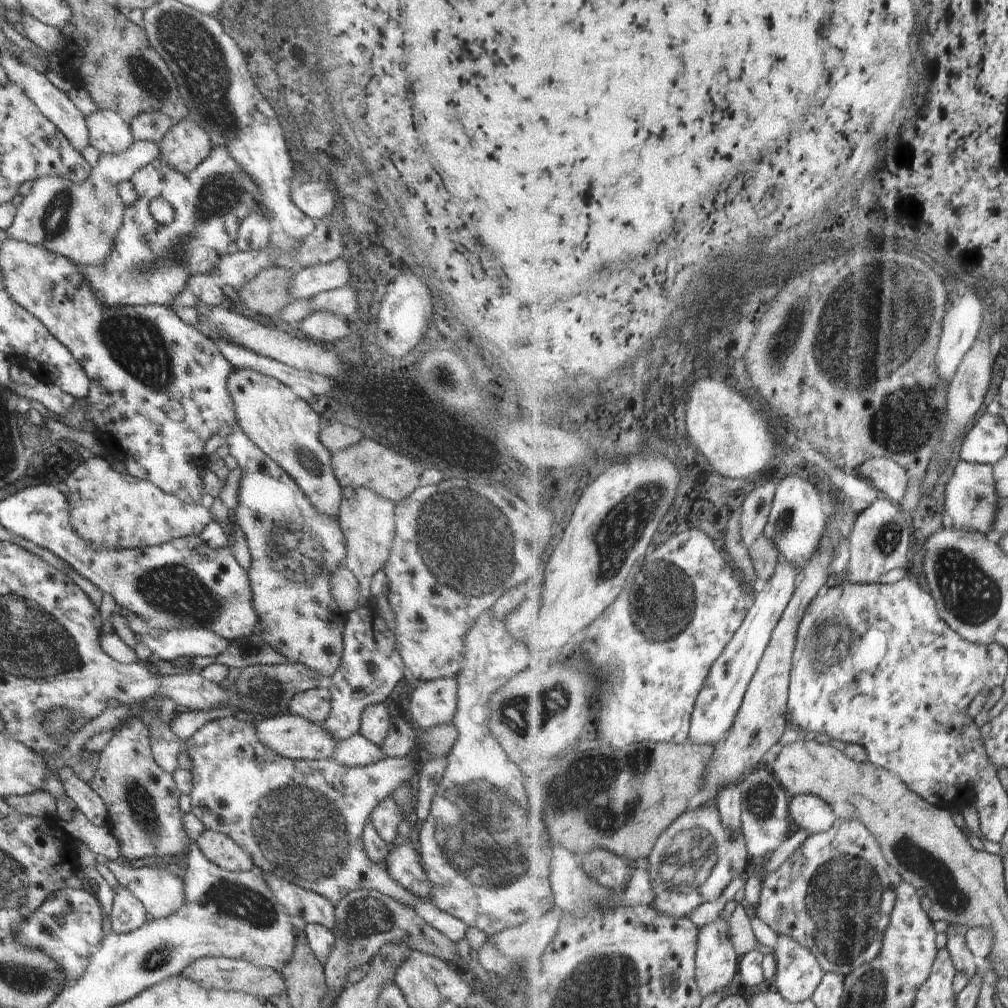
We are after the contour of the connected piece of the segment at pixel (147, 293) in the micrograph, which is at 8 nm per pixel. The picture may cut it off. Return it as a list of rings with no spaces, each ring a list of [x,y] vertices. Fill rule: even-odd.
[[[214,147],[187,175],[175,171],[169,164],[154,159],[148,166],[137,170],[130,180],[138,194],[134,204],[125,207],[123,223],[115,236],[115,244],[102,266],[77,265],[96,300],[103,307],[160,305],[170,307],[176,297],[186,288],[192,275],[210,275],[224,255],[228,246],[236,240],[240,223],[260,206],[260,188],[245,174],[245,170],[229,155],[226,147]],[[164,198],[174,209],[174,220],[166,225],[158,223],[150,213],[150,202]]]

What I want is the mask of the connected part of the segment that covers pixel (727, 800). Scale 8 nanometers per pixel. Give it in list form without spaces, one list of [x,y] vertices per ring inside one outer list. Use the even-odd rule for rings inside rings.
[[[732,783],[719,792],[717,807],[730,832],[743,834],[743,794],[740,783]]]

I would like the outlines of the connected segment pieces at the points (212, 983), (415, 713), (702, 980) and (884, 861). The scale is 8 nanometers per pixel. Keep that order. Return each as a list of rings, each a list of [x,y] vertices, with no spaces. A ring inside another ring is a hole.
[[[204,957],[191,962],[179,974],[181,977],[188,977],[196,984],[202,985],[205,989],[217,991],[242,991],[265,999],[271,996],[282,996],[285,994],[285,983],[283,976],[274,969],[261,969],[254,963],[244,959],[232,957]]]
[[[455,677],[424,681],[409,696],[410,705],[404,715],[418,730],[449,723],[457,709],[457,690]]]
[[[718,919],[716,922],[700,929],[696,980],[701,990],[700,997],[705,1000],[706,997],[718,993],[724,993],[725,991],[730,993],[734,991],[739,978],[741,961],[738,958],[739,954],[729,931],[729,921]]]
[[[838,818],[832,830],[810,835],[777,871],[768,875],[757,916],[779,935],[793,936],[815,952],[826,973],[851,977],[857,968],[882,955],[899,886],[904,881],[864,821]]]

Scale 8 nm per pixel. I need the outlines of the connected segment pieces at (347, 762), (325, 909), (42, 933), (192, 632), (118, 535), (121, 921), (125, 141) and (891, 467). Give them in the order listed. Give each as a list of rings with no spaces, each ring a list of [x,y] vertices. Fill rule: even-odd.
[[[358,732],[339,740],[332,757],[347,767],[365,767],[384,759],[385,752],[380,745],[370,742]]]
[[[253,868],[251,871],[269,884],[274,896],[277,896],[298,924],[322,925],[335,932],[335,906],[326,897],[260,869]]]
[[[66,887],[48,898],[32,914],[17,927],[14,942],[20,941],[29,949],[42,949],[46,951],[60,966],[69,984],[80,980],[84,976],[88,960],[100,948],[103,939],[102,933],[102,911],[99,900],[85,887],[75,889]]]
[[[117,608],[116,613],[122,615],[126,619],[126,624],[135,634],[135,637],[141,643],[144,643],[151,652],[158,654],[162,659],[163,667],[174,665],[180,661],[191,660],[198,656],[215,656],[222,654],[229,645],[229,640],[218,636],[216,633],[205,629],[204,627],[192,627],[189,629],[172,629],[169,631],[157,631],[153,629],[141,617],[134,613],[128,612],[126,609]]]
[[[94,456],[80,463],[65,480],[69,494],[69,521],[73,531],[82,540],[101,549],[122,550],[151,547],[180,537],[200,537],[205,526],[214,520],[209,509],[204,505],[188,504],[160,490],[150,481],[133,477],[131,473],[118,473],[112,469],[104,457]]]
[[[118,884],[109,915],[114,933],[126,934],[139,929],[146,920],[145,906],[124,885]]]
[[[100,109],[85,116],[85,121],[89,141],[100,153],[120,154],[128,151],[136,142],[129,123],[115,112]]]
[[[872,458],[860,467],[861,473],[872,484],[890,498],[892,502],[902,502],[909,493],[911,478],[909,472],[894,460],[888,458]]]

